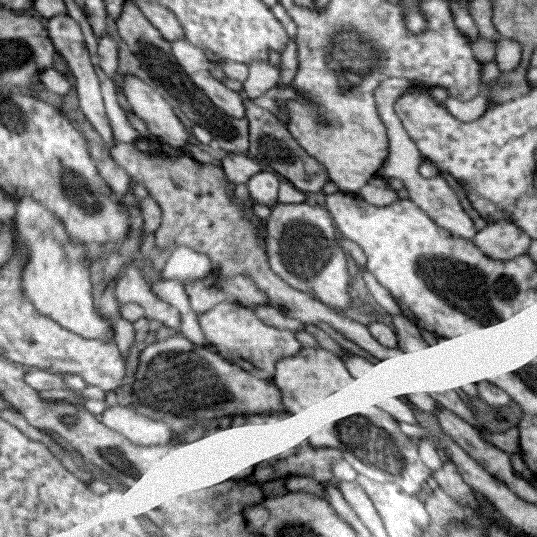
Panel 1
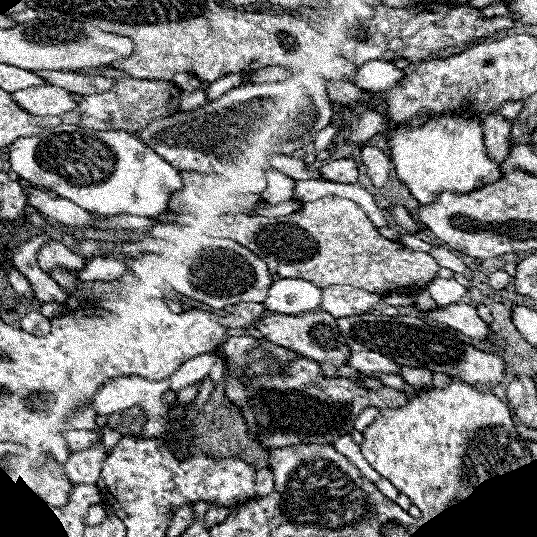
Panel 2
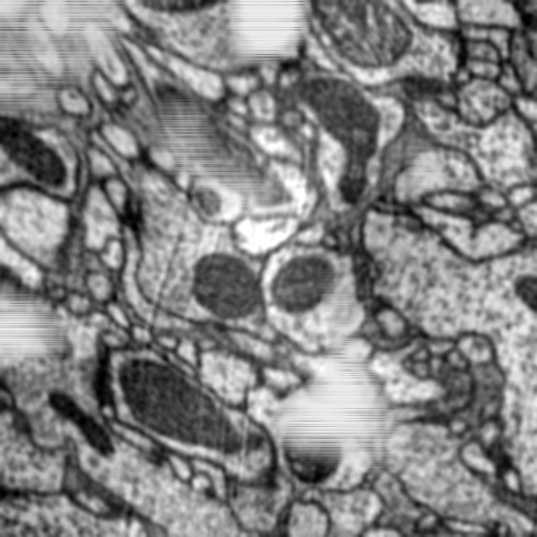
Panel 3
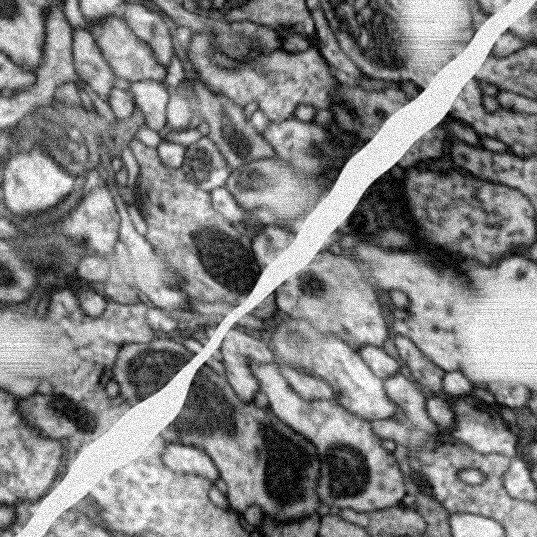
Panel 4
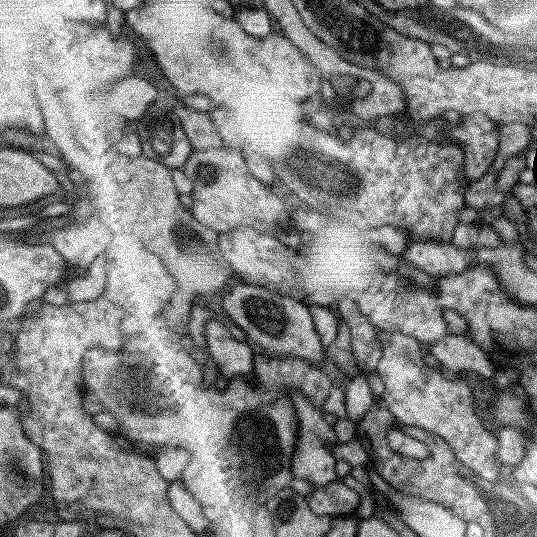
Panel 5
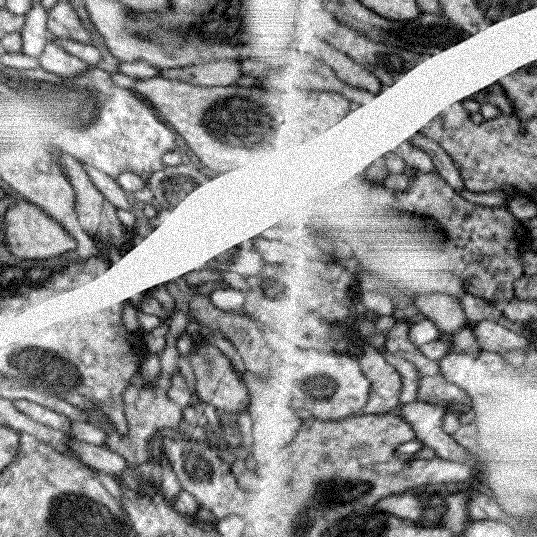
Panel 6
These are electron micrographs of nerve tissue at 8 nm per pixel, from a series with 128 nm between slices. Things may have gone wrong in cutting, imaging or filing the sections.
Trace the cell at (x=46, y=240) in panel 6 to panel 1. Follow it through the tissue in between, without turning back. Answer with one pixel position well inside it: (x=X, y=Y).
(x=55, y=279)

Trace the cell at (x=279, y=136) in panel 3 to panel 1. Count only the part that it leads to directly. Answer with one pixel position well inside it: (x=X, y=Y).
(x=193, y=61)

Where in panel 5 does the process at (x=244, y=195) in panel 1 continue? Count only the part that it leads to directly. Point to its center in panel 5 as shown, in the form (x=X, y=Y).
(x=150, y=203)

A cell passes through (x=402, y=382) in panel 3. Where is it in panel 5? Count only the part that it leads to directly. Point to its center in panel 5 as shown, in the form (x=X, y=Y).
(x=340, y=351)

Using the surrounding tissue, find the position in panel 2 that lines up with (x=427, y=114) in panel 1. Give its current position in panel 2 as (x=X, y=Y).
(x=222, y=486)

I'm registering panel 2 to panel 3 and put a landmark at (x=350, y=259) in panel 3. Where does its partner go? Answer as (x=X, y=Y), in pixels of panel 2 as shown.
(x=198, y=305)

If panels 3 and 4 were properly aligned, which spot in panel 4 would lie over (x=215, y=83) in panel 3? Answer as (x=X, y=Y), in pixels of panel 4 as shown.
(x=245, y=76)

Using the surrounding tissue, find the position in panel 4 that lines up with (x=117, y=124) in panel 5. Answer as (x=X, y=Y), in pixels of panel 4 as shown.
(x=158, y=134)

